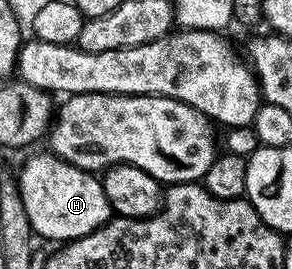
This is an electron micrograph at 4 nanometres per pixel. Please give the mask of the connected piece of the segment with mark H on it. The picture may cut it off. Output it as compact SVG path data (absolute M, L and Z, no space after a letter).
M43 150L29 157L22 166L20 174L17 174L17 183L32 231L38 237L40 235L47 240L57 241L57 244L89 235L101 226L105 226L113 216L113 209L107 200L104 183L94 173L75 168L62 158L55 157L50 151Z

